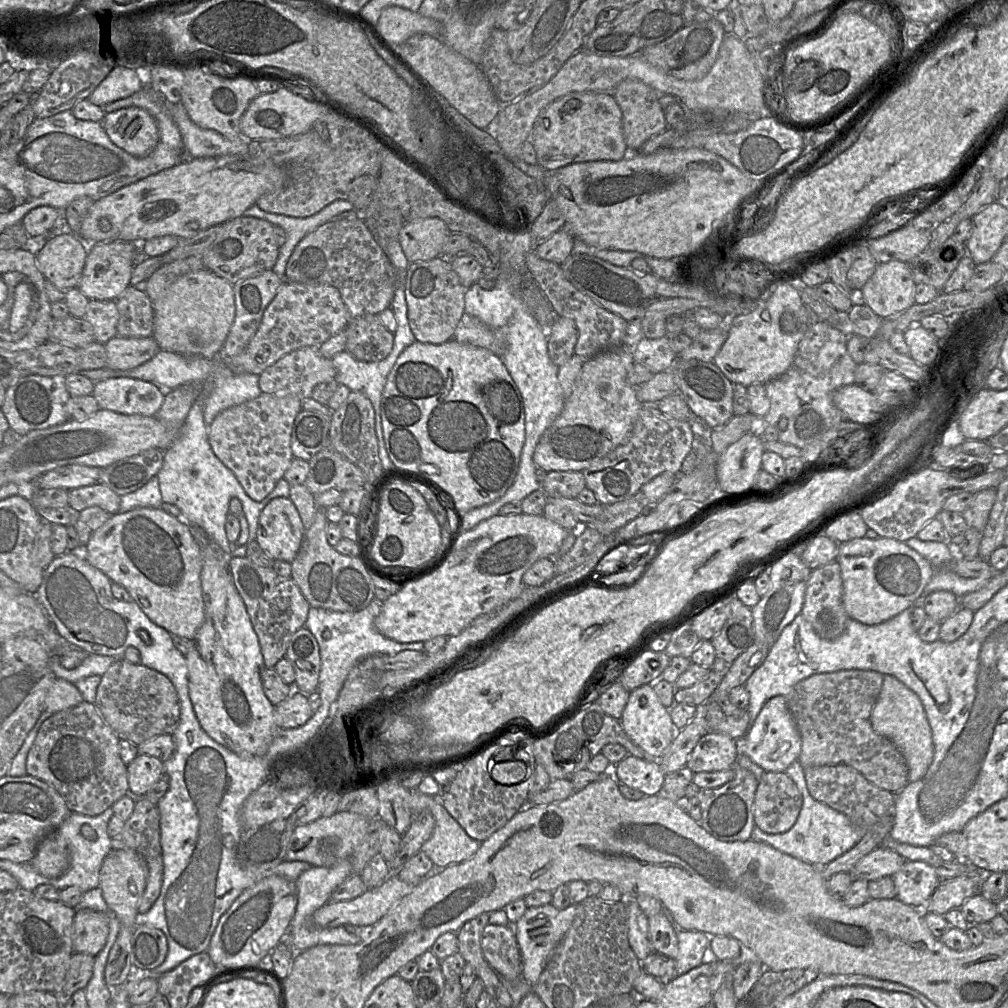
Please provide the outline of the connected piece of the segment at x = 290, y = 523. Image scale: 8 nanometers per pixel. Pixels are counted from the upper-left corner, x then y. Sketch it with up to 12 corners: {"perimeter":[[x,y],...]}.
{"perimeter":[[290,498],[259,516],[256,541],[292,563],[305,527]]}

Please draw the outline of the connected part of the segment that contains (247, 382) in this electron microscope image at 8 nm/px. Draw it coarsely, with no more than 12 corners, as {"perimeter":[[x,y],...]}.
{"perimeter":[[159,350],[127,370],[80,372],[93,382],[129,377],[174,389],[197,383],[208,426],[260,396],[259,376],[221,360]]}

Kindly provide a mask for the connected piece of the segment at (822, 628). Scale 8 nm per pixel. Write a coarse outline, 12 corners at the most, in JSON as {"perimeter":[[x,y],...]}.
{"perimeter":[[837,561],[811,571],[801,614],[824,640],[847,627]]}

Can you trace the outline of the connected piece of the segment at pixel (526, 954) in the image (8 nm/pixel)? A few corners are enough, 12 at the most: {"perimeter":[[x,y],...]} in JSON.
{"perimeter":[[578,904],[527,907],[515,923],[522,978],[537,983]]}

